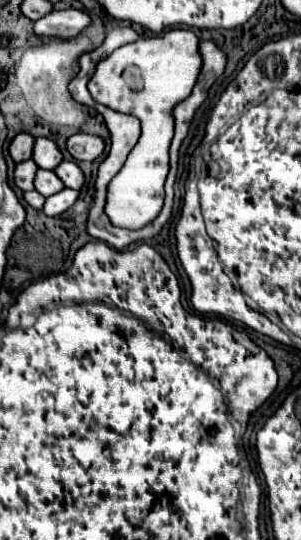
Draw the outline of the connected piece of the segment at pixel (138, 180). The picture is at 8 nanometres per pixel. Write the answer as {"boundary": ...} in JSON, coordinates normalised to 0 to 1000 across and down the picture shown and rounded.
{"boundary":[[[568,54],[542,65],[468,69],[449,80],[395,87],[382,98],[369,98],[362,106],[349,106],[322,117],[322,131],[289,157],[302,169],[302,180],[336,194],[355,194],[402,209],[449,213],[468,224],[468,254],[462,254],[455,269],[435,276],[409,313],[382,324],[382,331],[355,346],[349,394],[389,420],[468,424],[528,398],[528,391],[542,383],[542,365],[548,365],[542,343],[548,343],[548,331],[561,320],[561,272],[568,272],[575,228],[581,228],[575,206],[595,187],[608,187],[635,176],[635,169],[654,154],[654,143],[668,135],[668,124],[674,124],[674,106],[661,98],[661,72],[628,54]]]}

